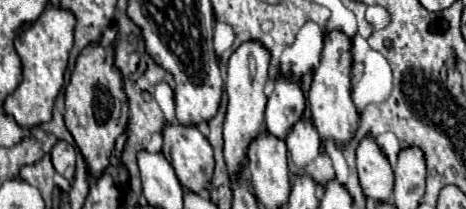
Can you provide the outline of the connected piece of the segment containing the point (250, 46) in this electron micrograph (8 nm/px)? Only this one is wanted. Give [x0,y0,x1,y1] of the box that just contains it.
[224,40,270,176]

